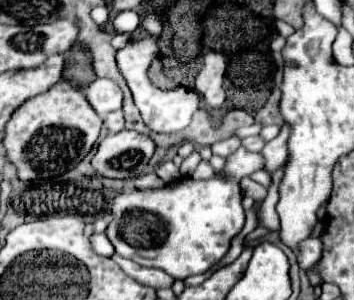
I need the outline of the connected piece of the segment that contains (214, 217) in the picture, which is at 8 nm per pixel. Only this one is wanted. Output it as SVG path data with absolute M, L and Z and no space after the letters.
M238 148L226 158L224 168L208 180L186 176L162 188L124 188L114 198L106 236L116 248L116 254L140 266L164 270L174 280L204 274L224 258L230 240L242 230L244 206L240 180L260 170L262 164L260 154Z

